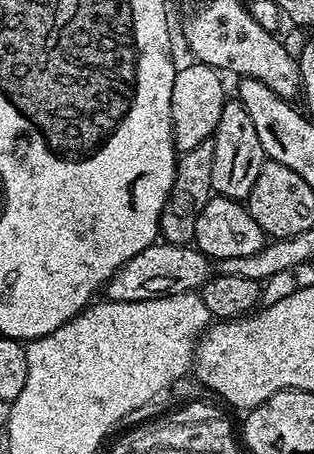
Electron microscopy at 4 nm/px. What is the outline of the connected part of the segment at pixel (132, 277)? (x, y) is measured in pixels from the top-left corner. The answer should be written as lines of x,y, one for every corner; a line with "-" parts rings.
156,241
148,249
136,253
106,282
104,295
107,300
144,301
160,295
189,295
197,292
210,280
212,260
194,245

